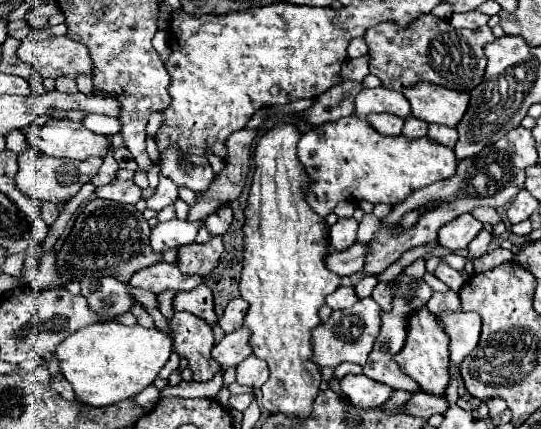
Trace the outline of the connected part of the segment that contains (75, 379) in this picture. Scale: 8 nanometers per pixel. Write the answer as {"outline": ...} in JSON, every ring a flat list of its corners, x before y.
{"outline":[[93,323,87,325,75,333,71,333,67,339,63,339,57,347,57,361,61,367,61,373,65,375,65,379,71,383,75,397,91,407,107,407,113,405,117,401,129,399,139,395,147,385,151,385,155,381,155,377,159,375,161,367,167,363,171,355,171,337,161,333,161,331,149,331,141,325,121,325,121,323]]}

